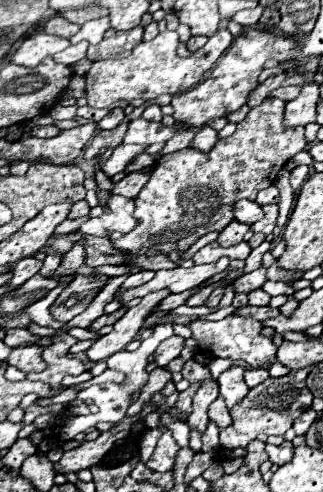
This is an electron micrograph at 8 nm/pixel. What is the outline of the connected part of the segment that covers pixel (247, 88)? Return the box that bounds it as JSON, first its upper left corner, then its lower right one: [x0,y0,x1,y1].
[172,28,300,126]

